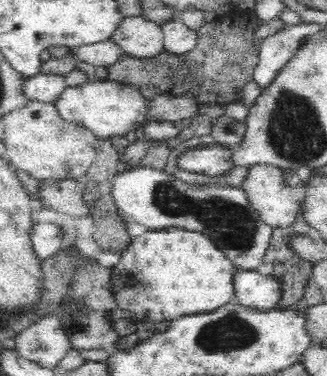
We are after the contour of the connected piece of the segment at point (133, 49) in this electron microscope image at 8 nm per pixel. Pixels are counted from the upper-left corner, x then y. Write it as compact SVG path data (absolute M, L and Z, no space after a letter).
M144 16L124 18L112 41L135 58L150 59L165 51L162 26Z

